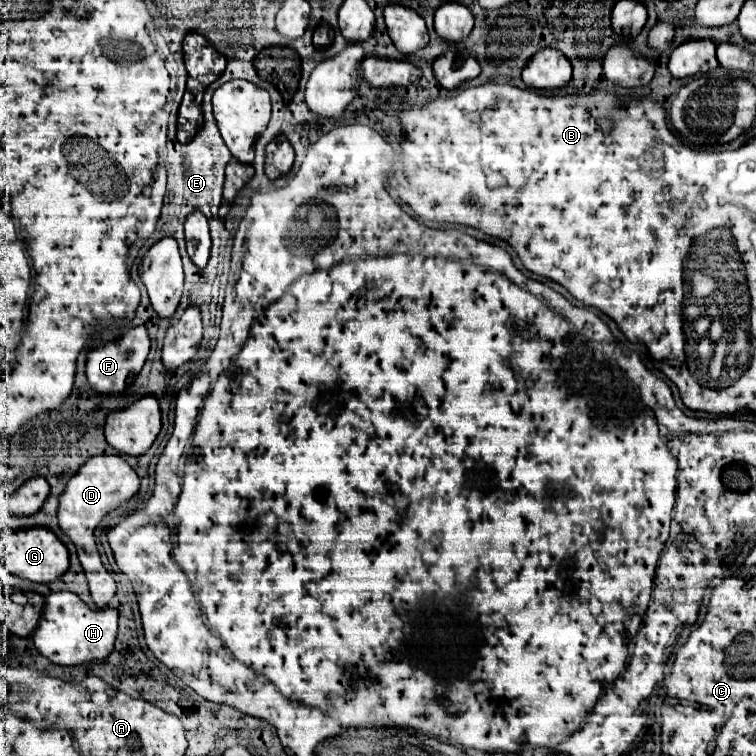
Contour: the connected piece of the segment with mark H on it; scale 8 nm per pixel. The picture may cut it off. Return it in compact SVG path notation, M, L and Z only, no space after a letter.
M61 590L45 598L43 614L37 628L31 634L31 640L35 648L53 664L75 666L91 660L105 660L105 656L109 656L109 652L113 650L115 636L117 636L115 608L91 610L77 594L69 590Z

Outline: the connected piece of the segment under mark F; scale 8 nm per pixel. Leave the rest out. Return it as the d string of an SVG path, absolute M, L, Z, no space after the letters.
M137 326L131 328L123 334L121 340L117 342L107 342L103 346L93 348L87 354L87 378L89 384L97 390L97 392L119 392L119 388L127 388L129 380L135 378L139 374L139 370L145 364L145 358L149 354L149 346L151 346L151 338L145 326Z

